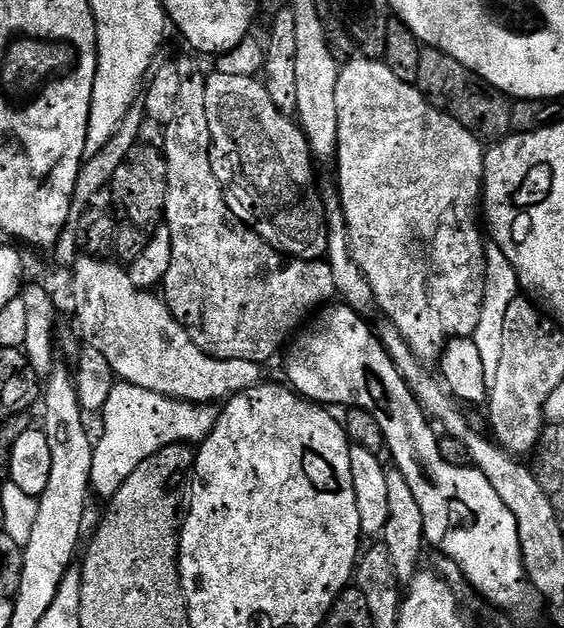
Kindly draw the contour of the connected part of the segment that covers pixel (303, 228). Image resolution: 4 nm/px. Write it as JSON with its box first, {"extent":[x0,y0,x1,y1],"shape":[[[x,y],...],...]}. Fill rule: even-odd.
{"extent":[204,72,327,261],"shape":[[[211,72],[204,87],[204,111],[210,132],[212,175],[216,175],[221,183],[226,206],[232,215],[239,217],[249,229],[259,233],[272,248],[283,255],[299,261],[325,258],[327,228],[324,224],[324,205],[314,190],[315,162],[302,126],[278,110],[268,96],[265,84],[257,76]]]}

